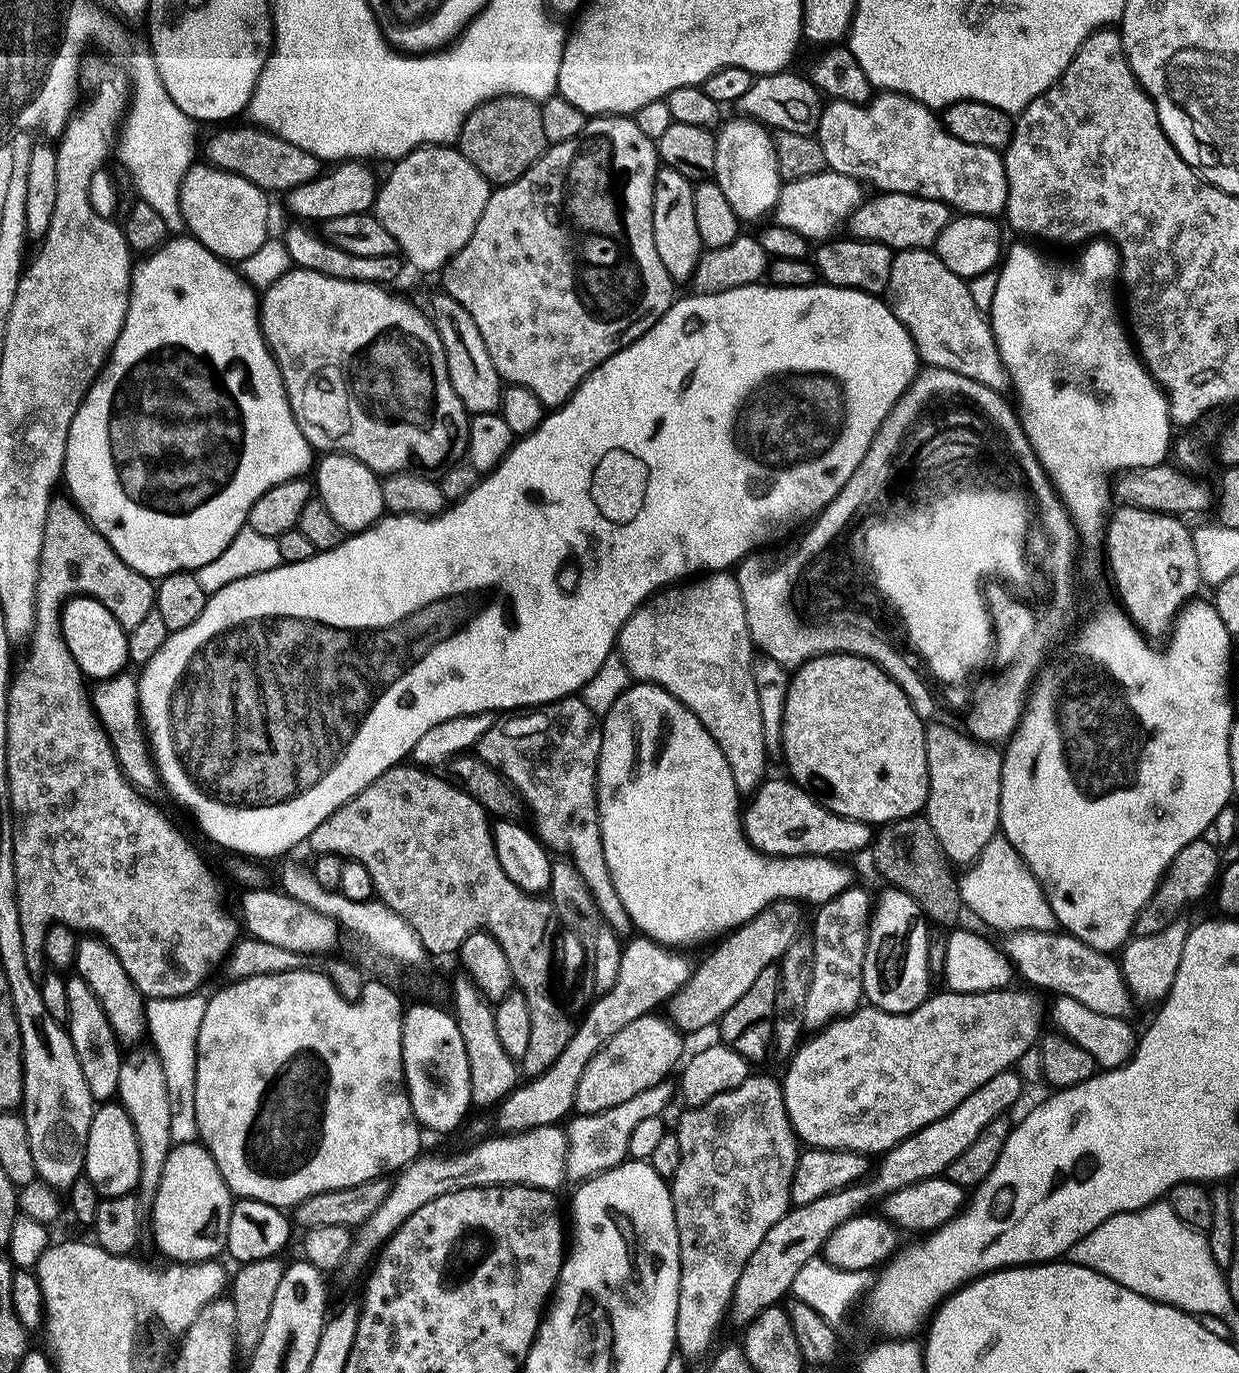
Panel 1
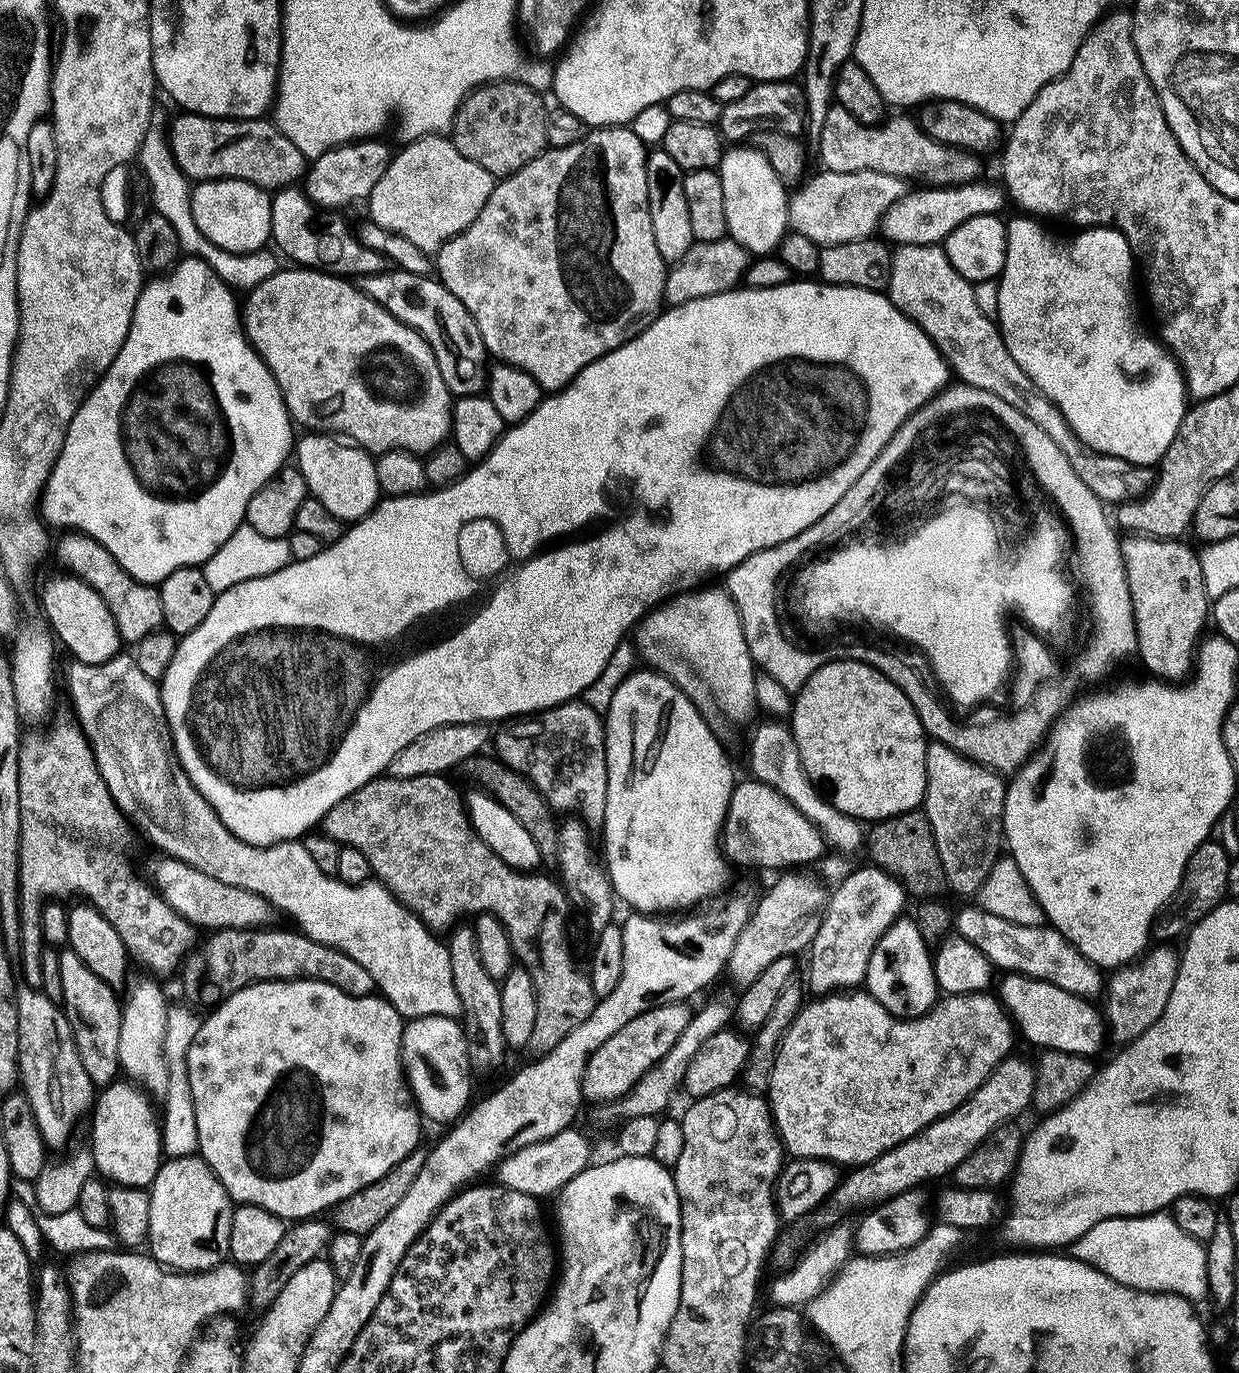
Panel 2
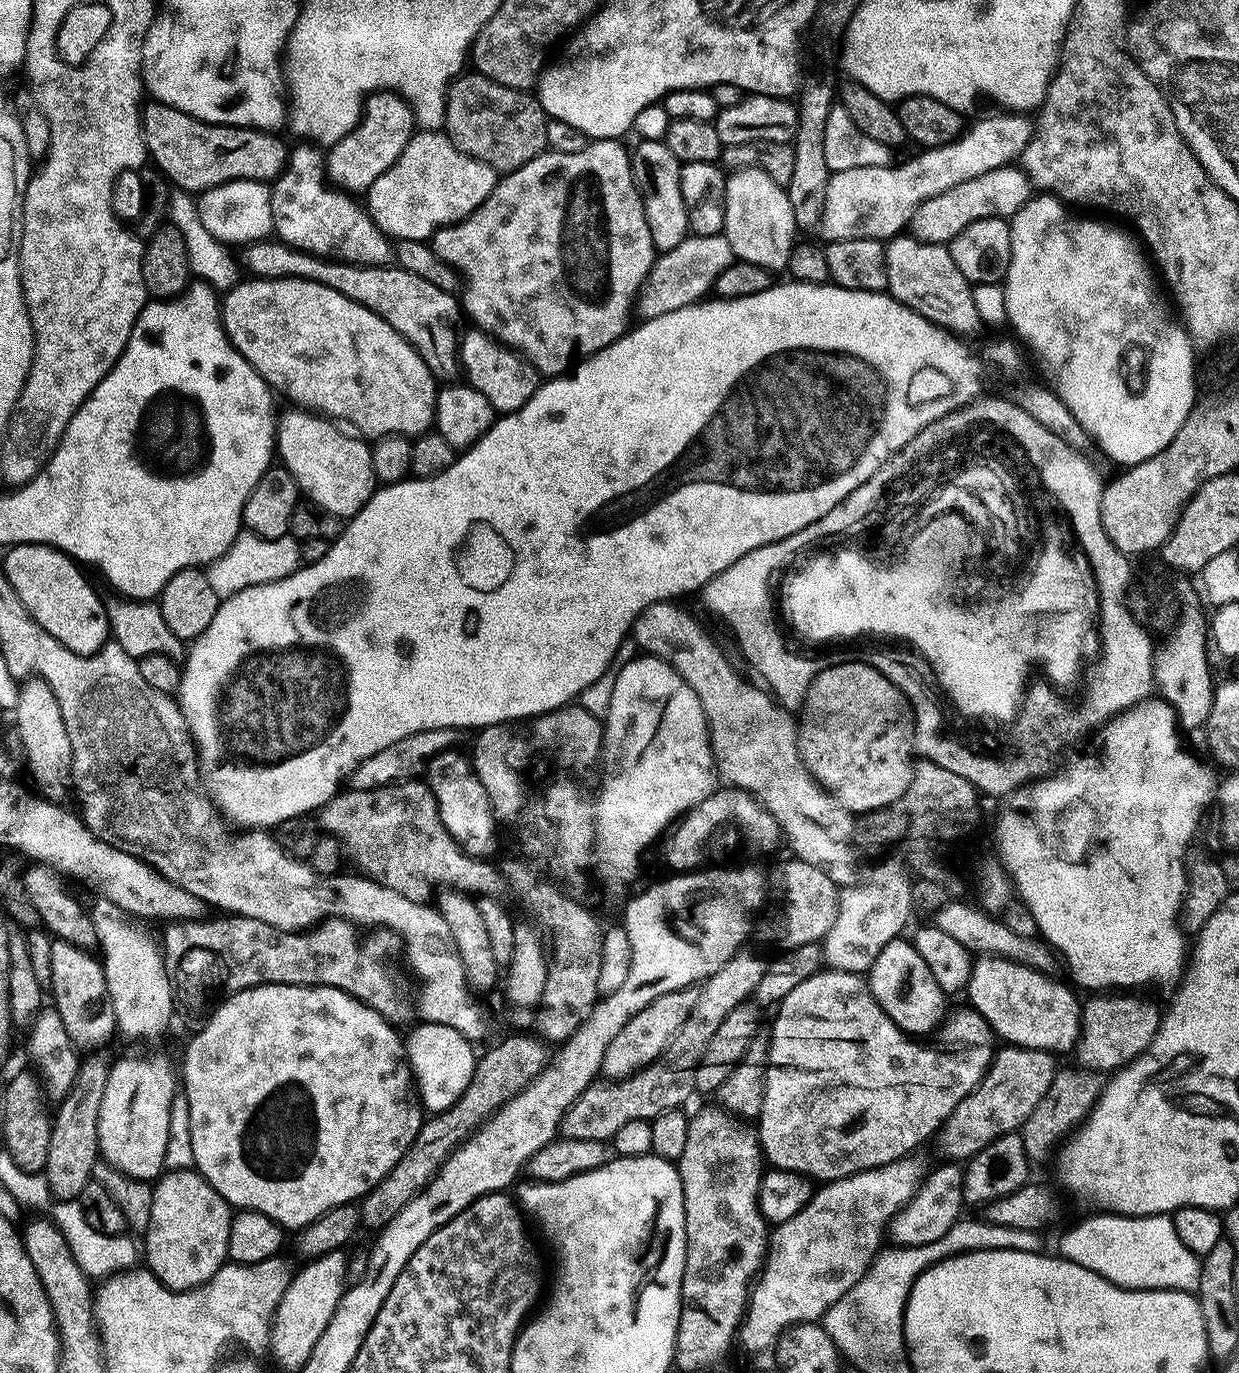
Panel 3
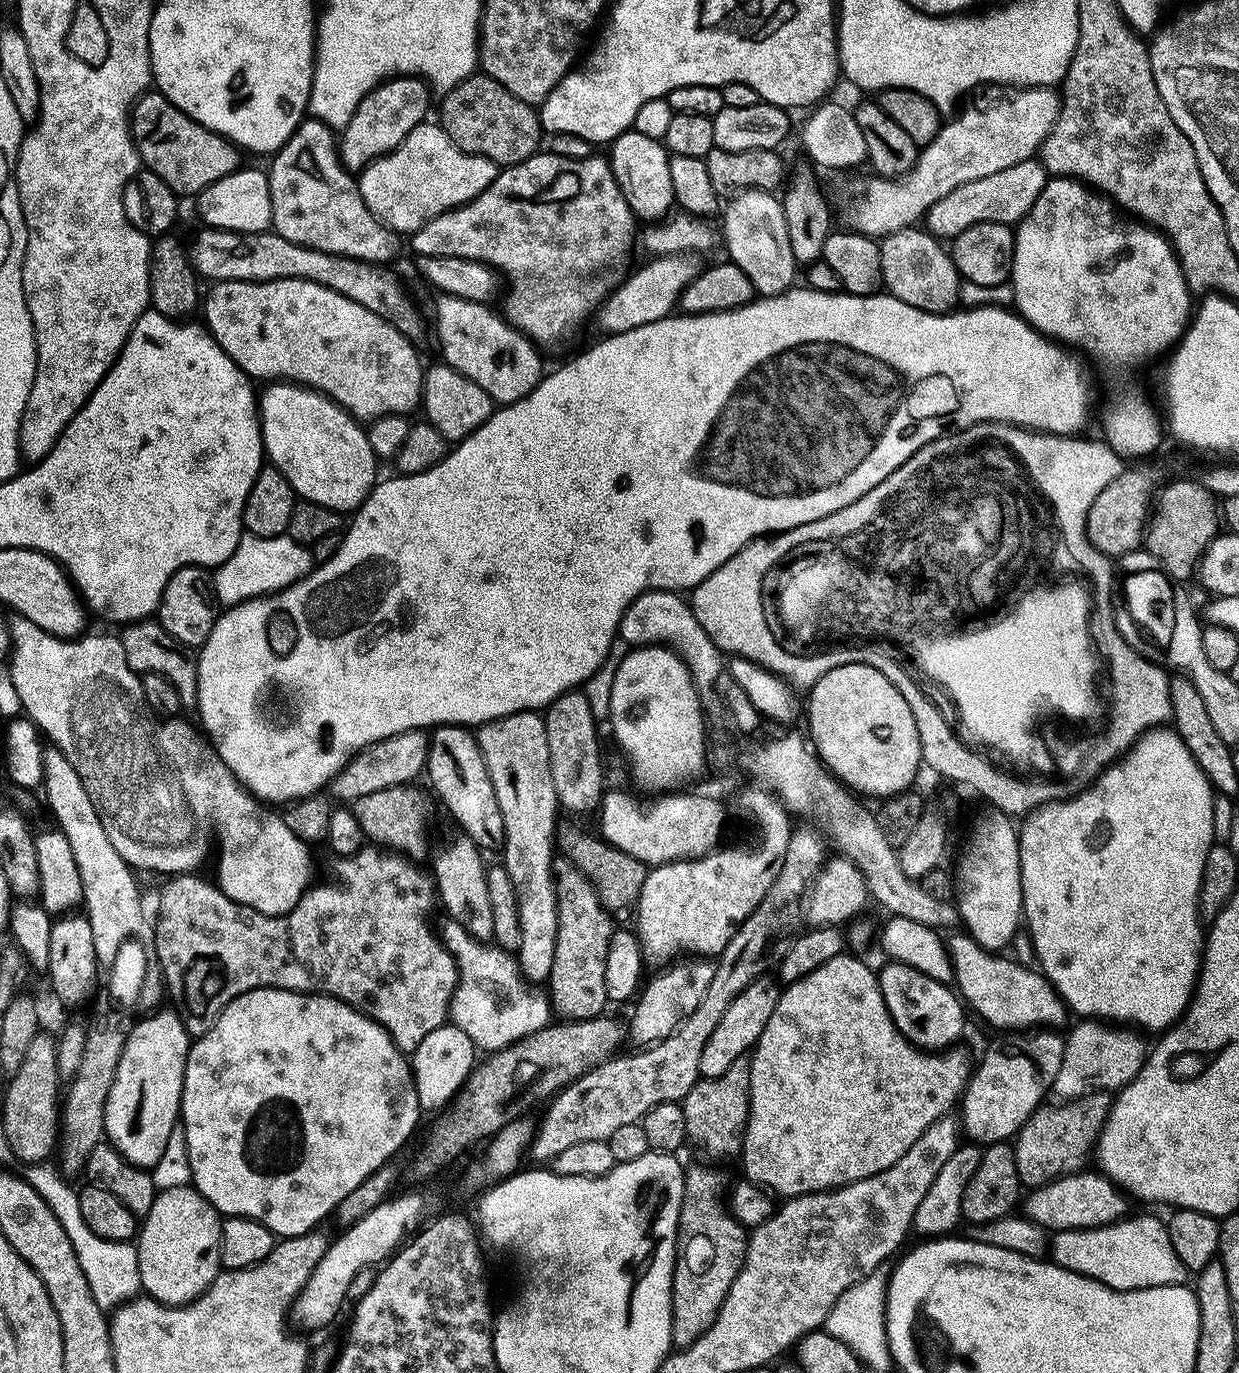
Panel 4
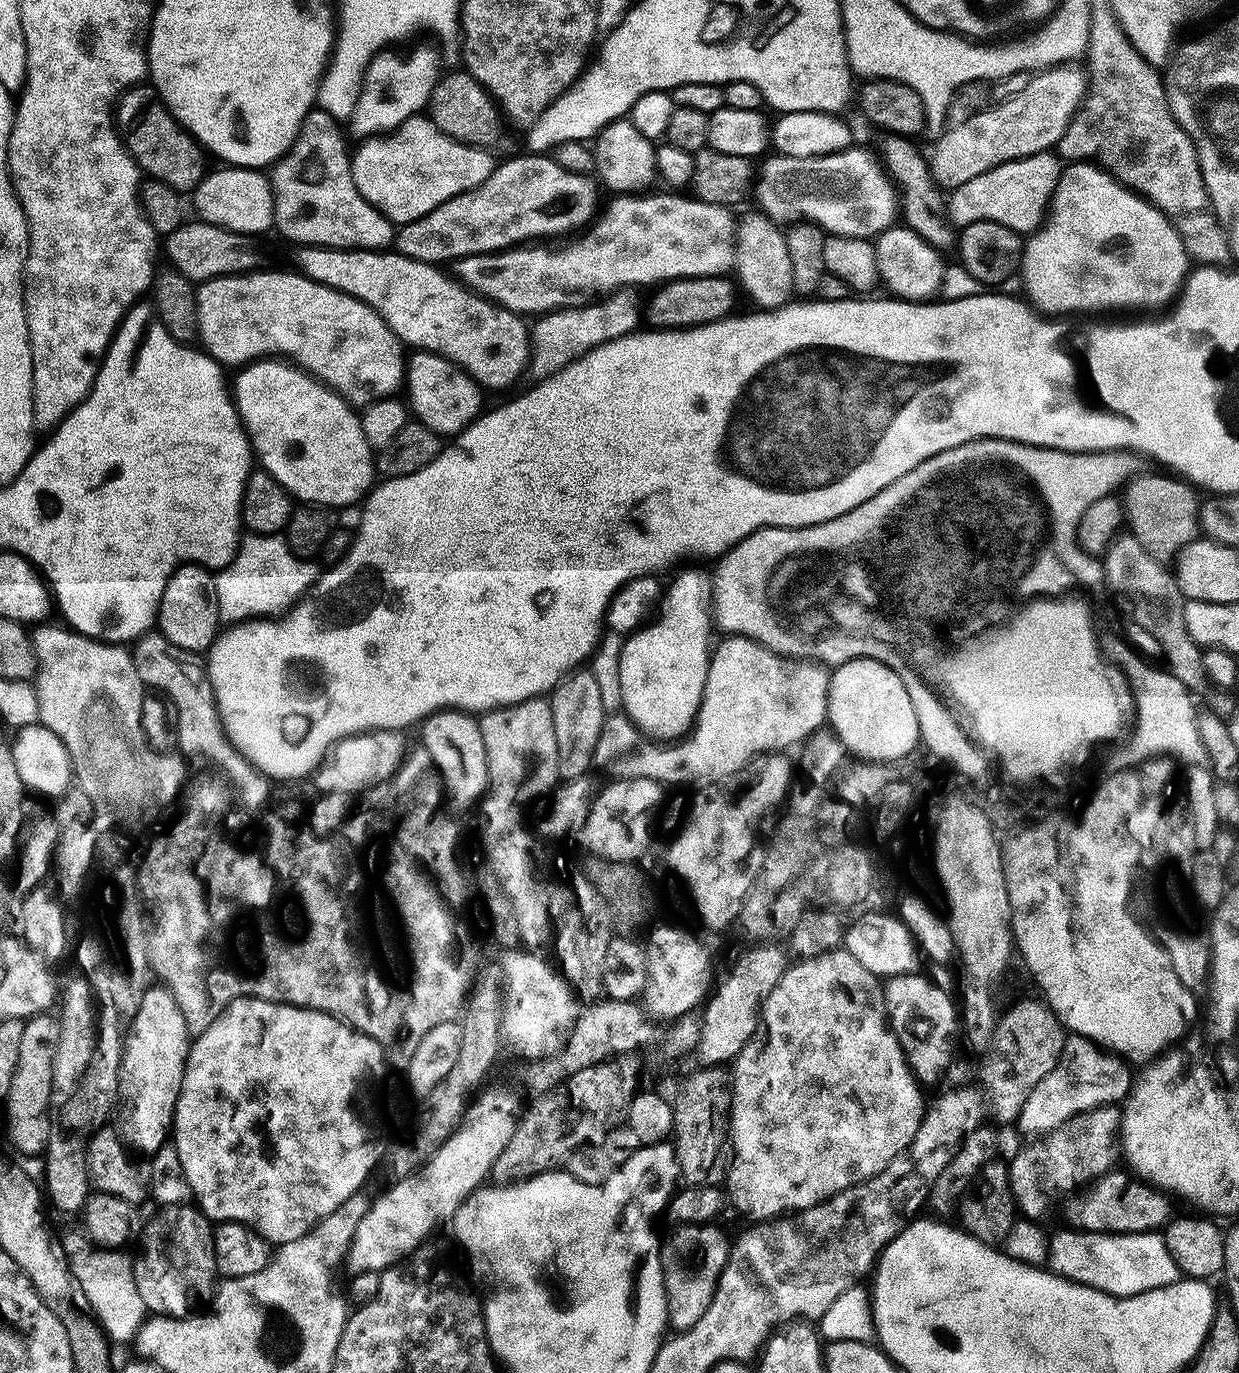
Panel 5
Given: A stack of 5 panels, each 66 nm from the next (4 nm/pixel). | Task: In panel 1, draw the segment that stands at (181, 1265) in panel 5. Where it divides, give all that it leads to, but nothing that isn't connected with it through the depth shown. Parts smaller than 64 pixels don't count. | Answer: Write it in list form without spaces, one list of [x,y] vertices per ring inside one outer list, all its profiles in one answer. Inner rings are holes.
[[[177,1144],[169,1154],[162,1174],[161,1188],[150,1212],[150,1232],[156,1235],[156,1244],[169,1256],[169,1261],[178,1264],[207,1264],[216,1262],[225,1255],[230,1234],[230,1214],[234,1197],[226,1178],[222,1178],[222,1170],[218,1170],[218,1162],[203,1144]]]

